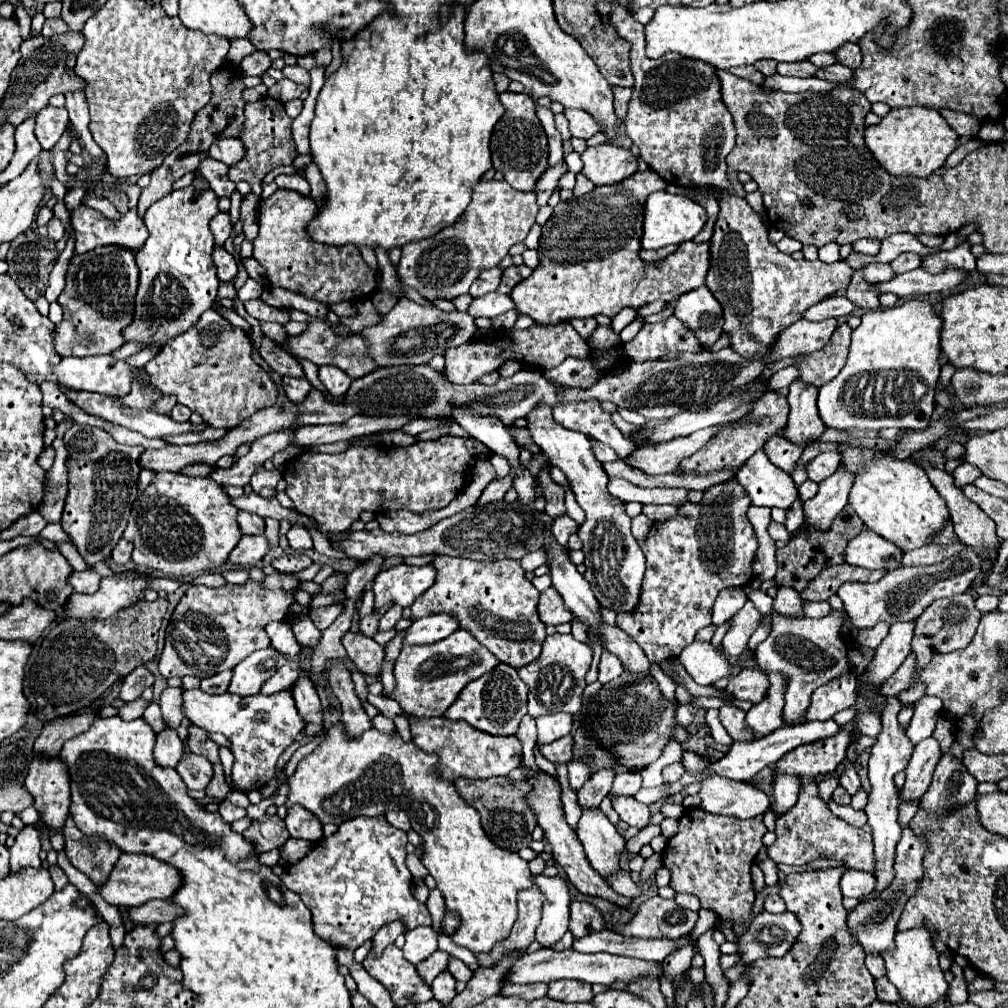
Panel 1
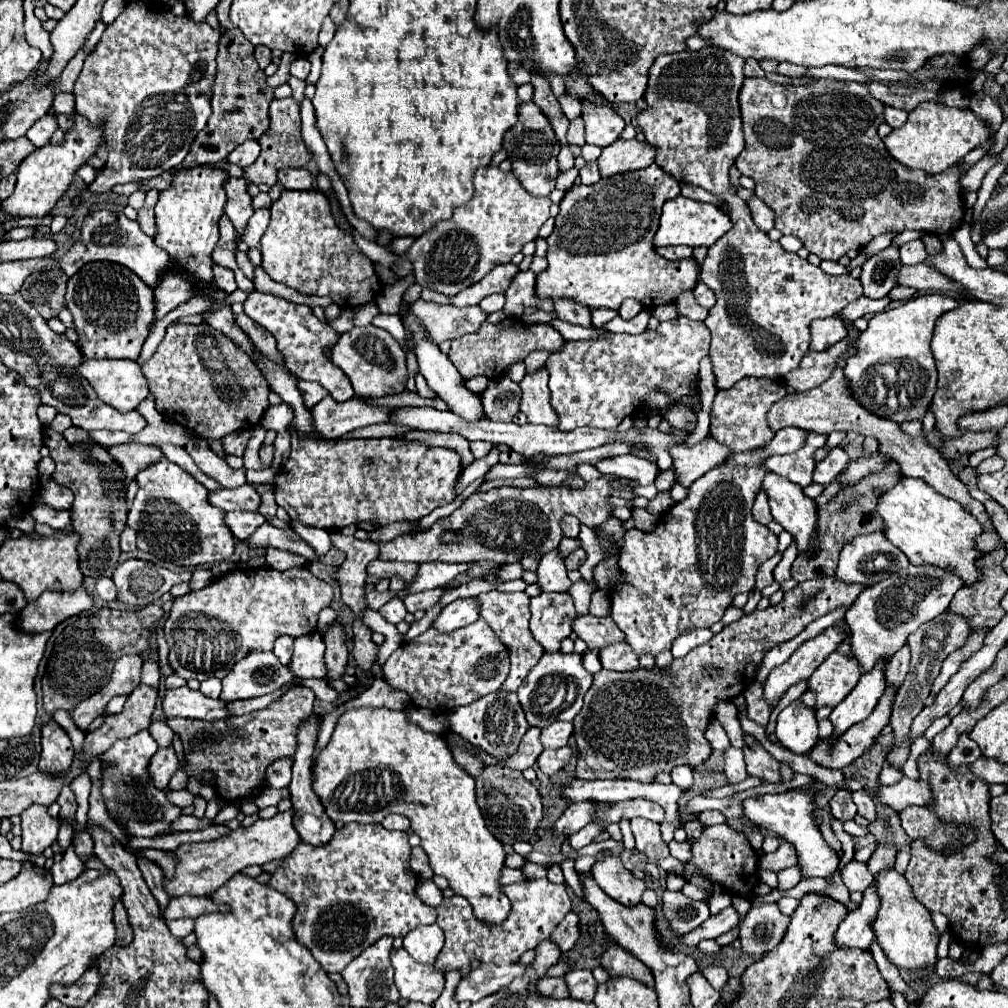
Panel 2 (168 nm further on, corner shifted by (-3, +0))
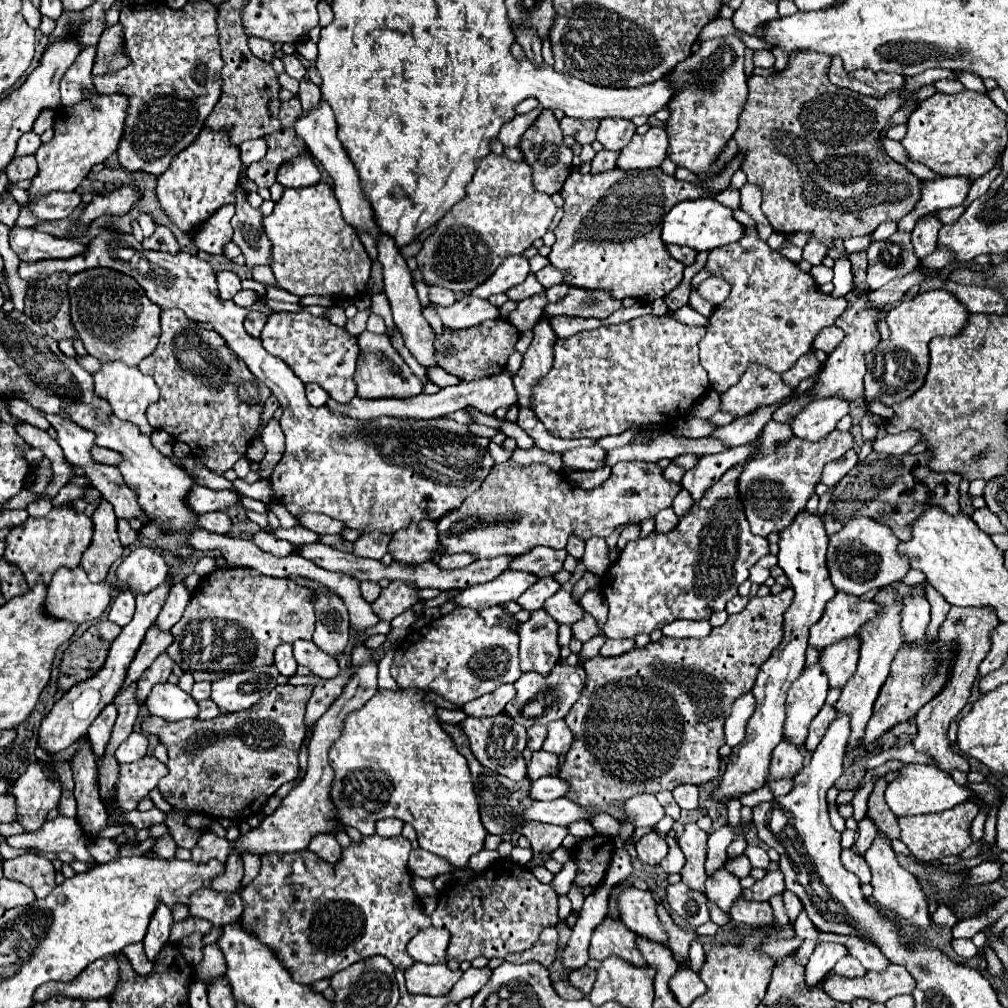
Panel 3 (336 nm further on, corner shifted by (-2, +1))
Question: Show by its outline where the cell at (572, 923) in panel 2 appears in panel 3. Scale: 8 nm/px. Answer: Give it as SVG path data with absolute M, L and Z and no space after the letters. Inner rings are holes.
M557 926L545 928L541 932L539 940L527 952L505 956L505 960L507 962L515 962L515 964L523 964L523 962L535 960L535 962L539 962L539 964L543 964L547 968L547 966L551 966L555 962L555 956L557 956L557 940L559 940Z

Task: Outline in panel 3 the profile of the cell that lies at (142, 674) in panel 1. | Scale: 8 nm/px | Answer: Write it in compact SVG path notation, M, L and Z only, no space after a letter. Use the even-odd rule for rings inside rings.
M107 704L105 710L97 716L97 720L89 726L89 742L93 744L93 750L95 750L95 756L103 756L105 752L105 746L109 742L109 736L111 736L111 728L115 724L115 718L117 718L117 708L115 704Z

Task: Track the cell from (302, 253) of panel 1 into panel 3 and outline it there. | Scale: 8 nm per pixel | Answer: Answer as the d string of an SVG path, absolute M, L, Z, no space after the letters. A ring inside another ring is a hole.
M329 184L287 188L275 210L263 218L271 242L271 270L279 288L297 294L321 294L337 300L353 300L367 290L371 258L367 256L355 228L343 216Z

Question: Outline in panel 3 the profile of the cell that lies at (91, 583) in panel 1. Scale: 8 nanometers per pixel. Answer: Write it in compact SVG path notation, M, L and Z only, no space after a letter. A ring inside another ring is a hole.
M117 590L117 596L111 602L111 610L109 610L109 620L125 626L131 622L135 612L135 596L131 594L131 590Z

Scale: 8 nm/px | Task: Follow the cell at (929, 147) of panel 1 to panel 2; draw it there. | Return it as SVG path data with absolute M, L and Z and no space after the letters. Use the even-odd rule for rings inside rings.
M926 101L926 103L920 103L916 109L912 109L906 125L892 131L884 139L884 143L890 155L902 165L912 169L922 169L934 175L958 165L966 153L980 147L990 137L992 137L992 131L978 115L974 115L974 111L948 107L936 101Z

